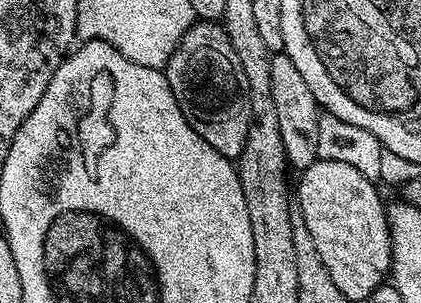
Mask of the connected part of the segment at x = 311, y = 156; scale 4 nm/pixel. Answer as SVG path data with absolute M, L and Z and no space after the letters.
M277 52L270 57L271 68L271 100L275 100L275 116L279 116L279 136L283 136L285 161L294 171L300 172L308 168L318 159L319 152L319 109L311 88L307 88L307 80L291 64L284 52Z

